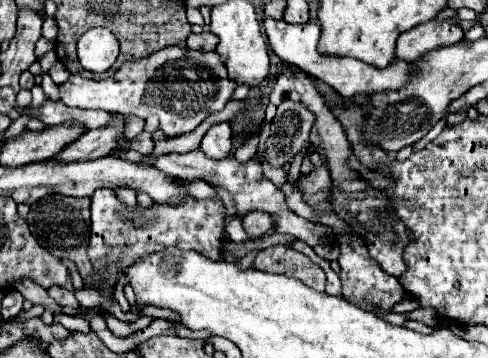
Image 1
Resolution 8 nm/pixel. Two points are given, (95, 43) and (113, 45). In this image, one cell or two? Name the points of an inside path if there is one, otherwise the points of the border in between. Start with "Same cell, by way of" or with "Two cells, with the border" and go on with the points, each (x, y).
Same cell, by way of (104, 45)

